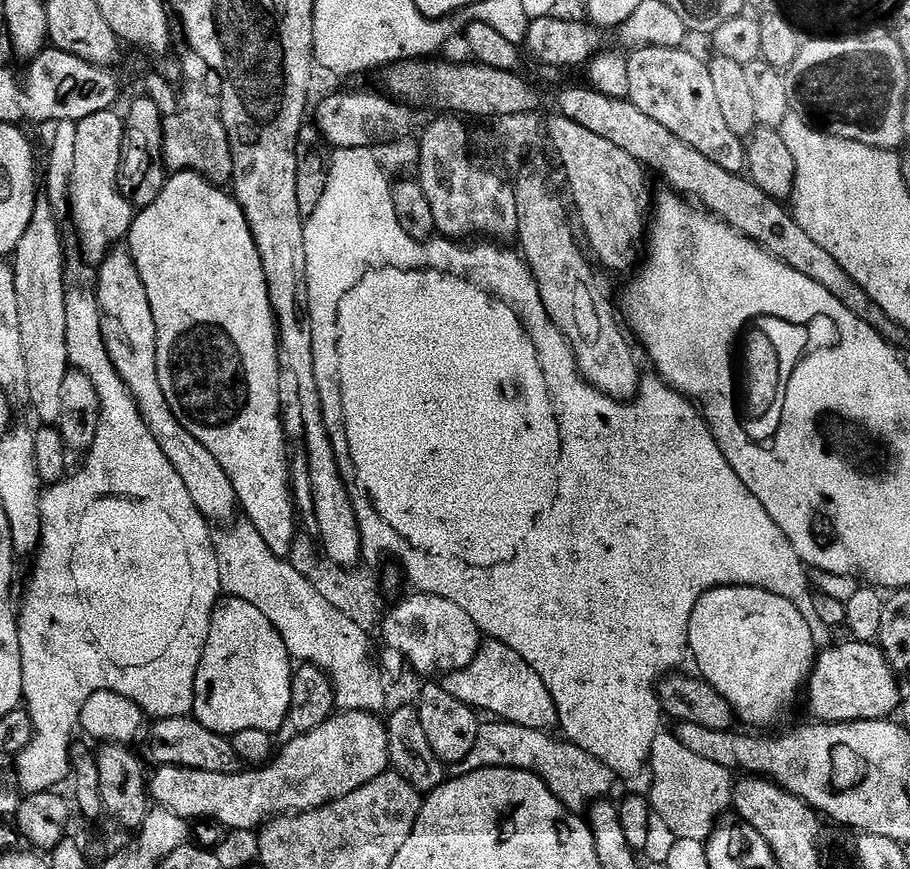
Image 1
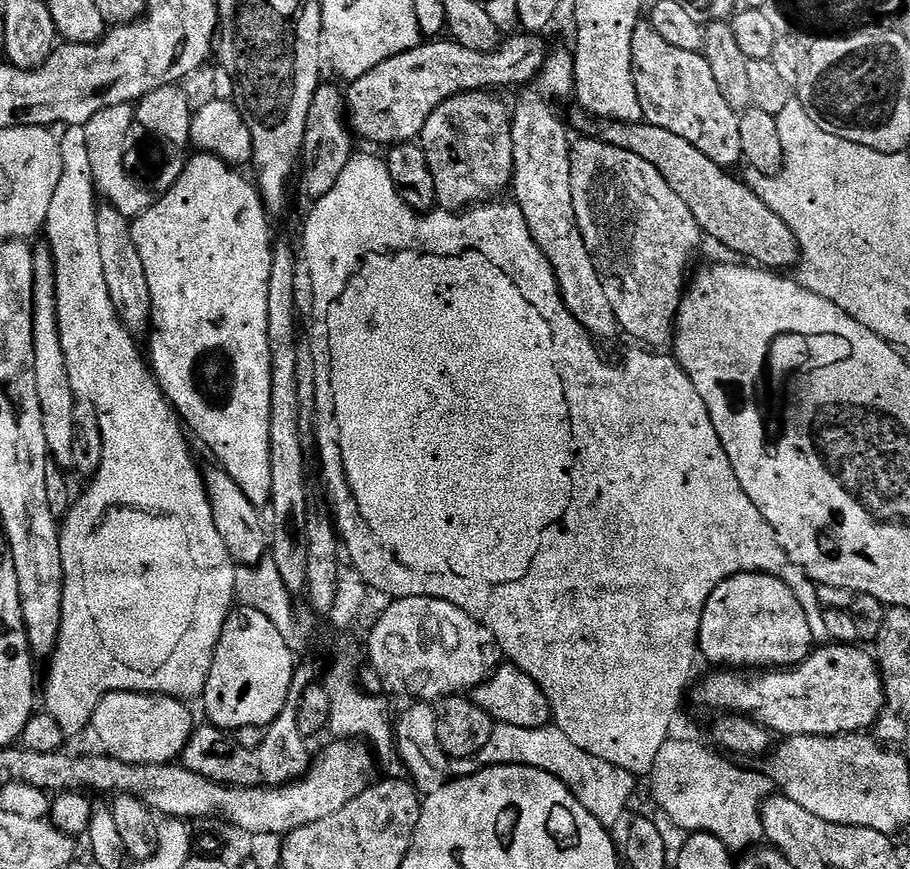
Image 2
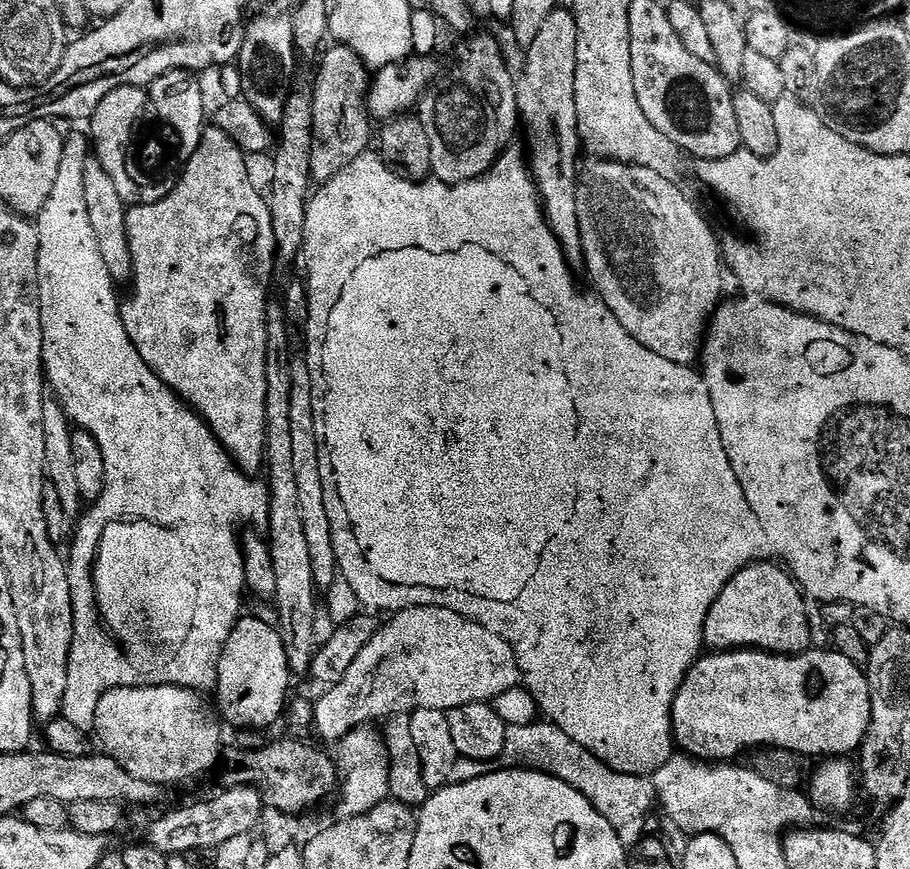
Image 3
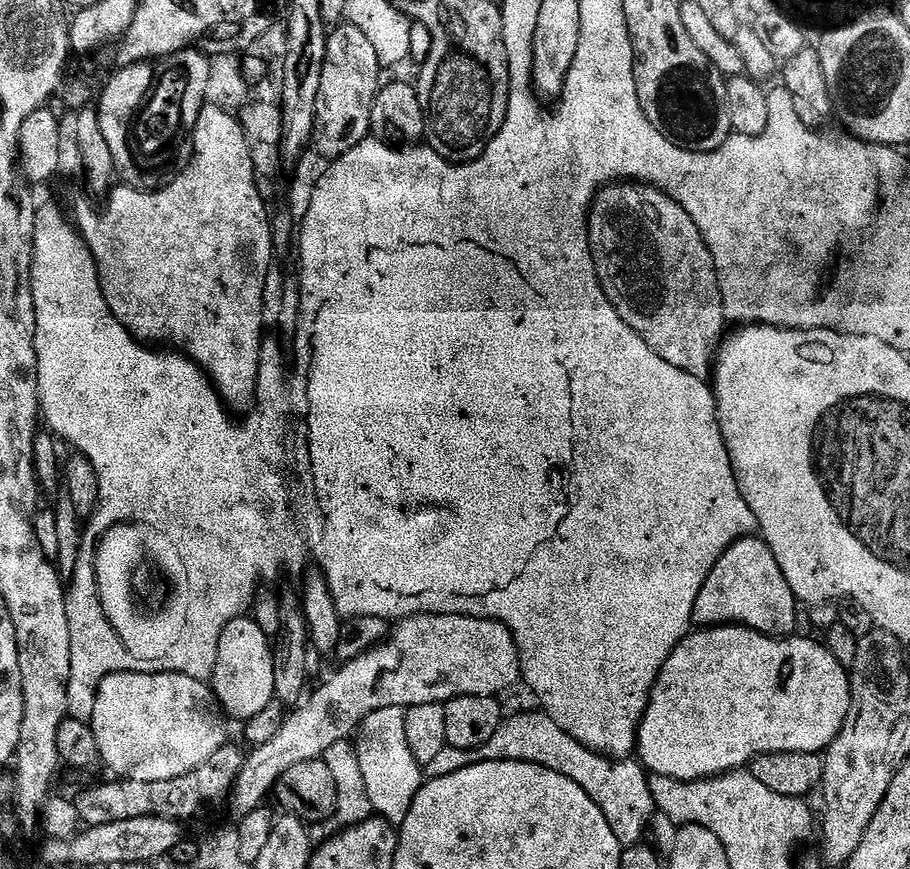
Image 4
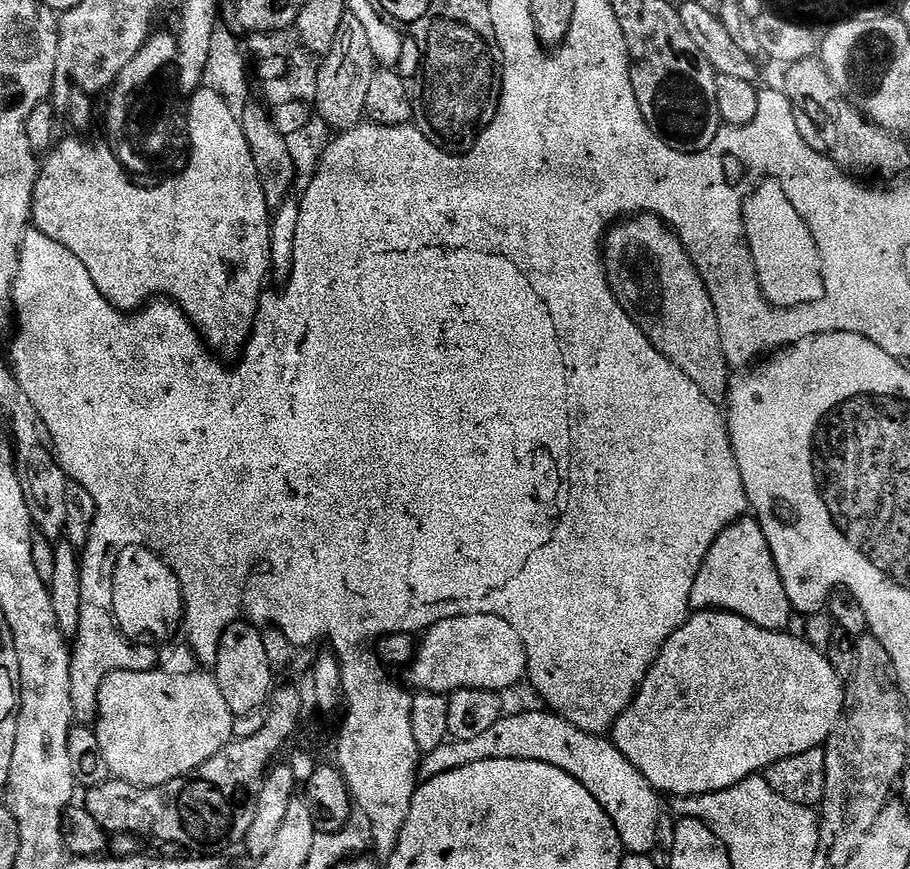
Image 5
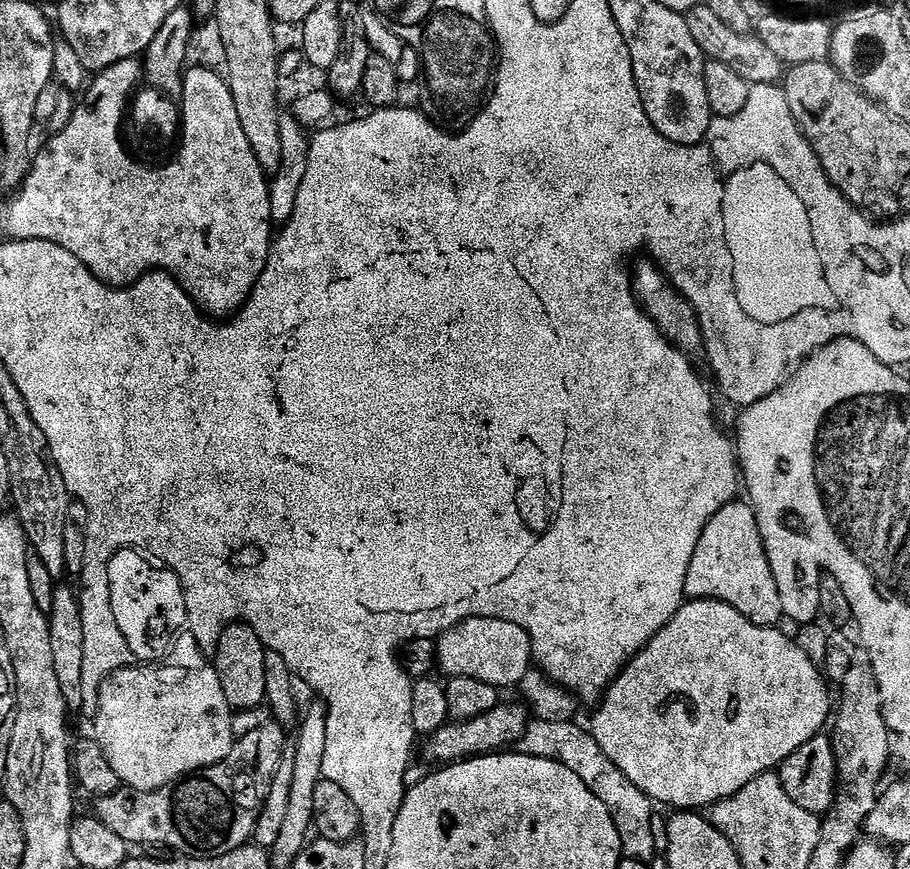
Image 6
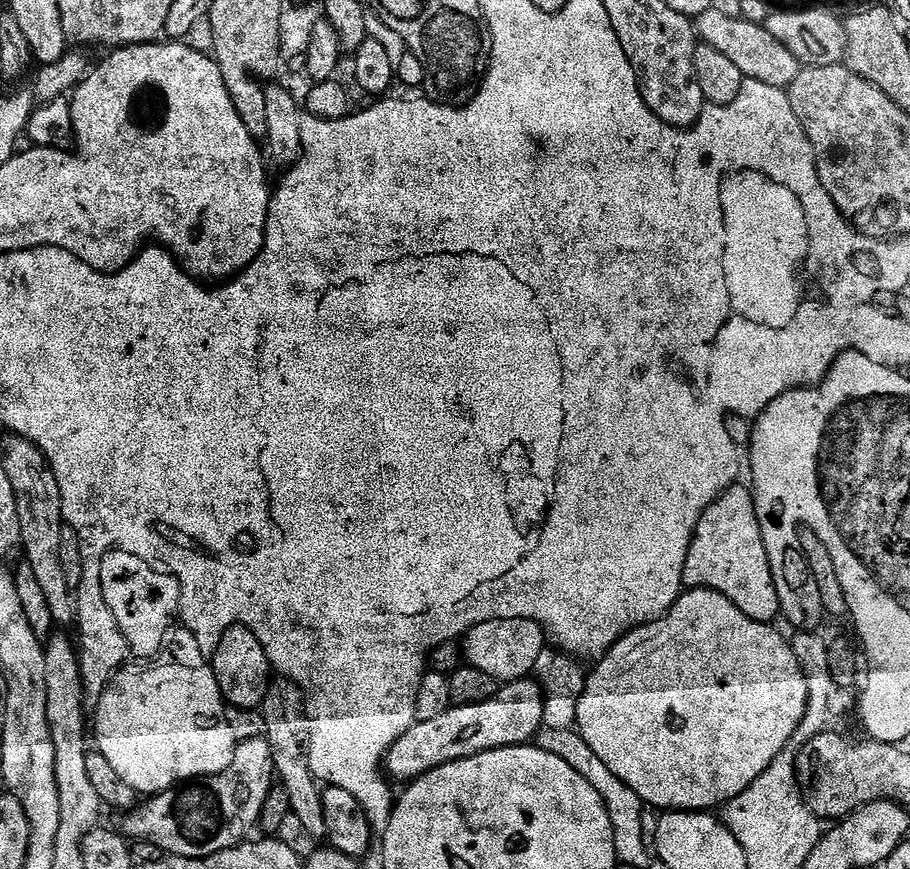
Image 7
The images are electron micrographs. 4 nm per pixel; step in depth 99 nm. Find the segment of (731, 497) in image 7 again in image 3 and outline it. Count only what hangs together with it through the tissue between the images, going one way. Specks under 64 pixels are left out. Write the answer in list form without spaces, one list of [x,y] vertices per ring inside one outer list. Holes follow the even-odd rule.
[[[753,562],[739,568],[714,598],[704,623],[704,644],[712,650],[755,648],[795,654],[813,643],[801,587],[779,563]]]

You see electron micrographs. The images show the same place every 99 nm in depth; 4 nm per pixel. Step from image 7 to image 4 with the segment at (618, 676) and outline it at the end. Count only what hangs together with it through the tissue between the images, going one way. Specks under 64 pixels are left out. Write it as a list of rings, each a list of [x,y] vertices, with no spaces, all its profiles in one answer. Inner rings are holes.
[[[722,624],[689,632],[687,638],[673,650],[662,666],[660,677],[656,679],[656,686],[648,698],[648,708],[640,723],[638,737],[639,763],[643,764],[649,773],[659,776],[672,777],[675,780],[707,780],[709,776],[722,776],[726,772],[743,769],[758,755],[782,751],[823,753],[844,729],[844,723],[850,719],[850,713],[853,711],[854,693],[850,672],[841,666],[838,658],[834,658],[834,654],[830,654],[830,650],[821,641],[819,644],[816,640],[796,639],[767,636],[753,628],[746,628],[743,624]]]

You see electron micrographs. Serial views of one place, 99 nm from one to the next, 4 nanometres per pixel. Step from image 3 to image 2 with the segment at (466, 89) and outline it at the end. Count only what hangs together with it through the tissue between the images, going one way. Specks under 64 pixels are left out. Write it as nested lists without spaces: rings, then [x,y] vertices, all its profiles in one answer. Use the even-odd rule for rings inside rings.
[[[492,90],[463,92],[438,106],[420,132],[418,143],[426,154],[432,191],[445,212],[458,212],[477,204],[496,202],[512,186],[514,142],[512,112]]]

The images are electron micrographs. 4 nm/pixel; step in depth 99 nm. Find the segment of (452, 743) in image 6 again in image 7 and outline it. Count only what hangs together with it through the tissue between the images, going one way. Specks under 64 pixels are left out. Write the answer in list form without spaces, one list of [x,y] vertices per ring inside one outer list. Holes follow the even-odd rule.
[[[535,679],[513,680],[497,687],[494,698],[477,704],[449,706],[438,718],[417,720],[390,746],[383,767],[393,781],[411,782],[438,766],[465,760],[490,750],[518,748],[535,741],[543,724],[544,692]]]

